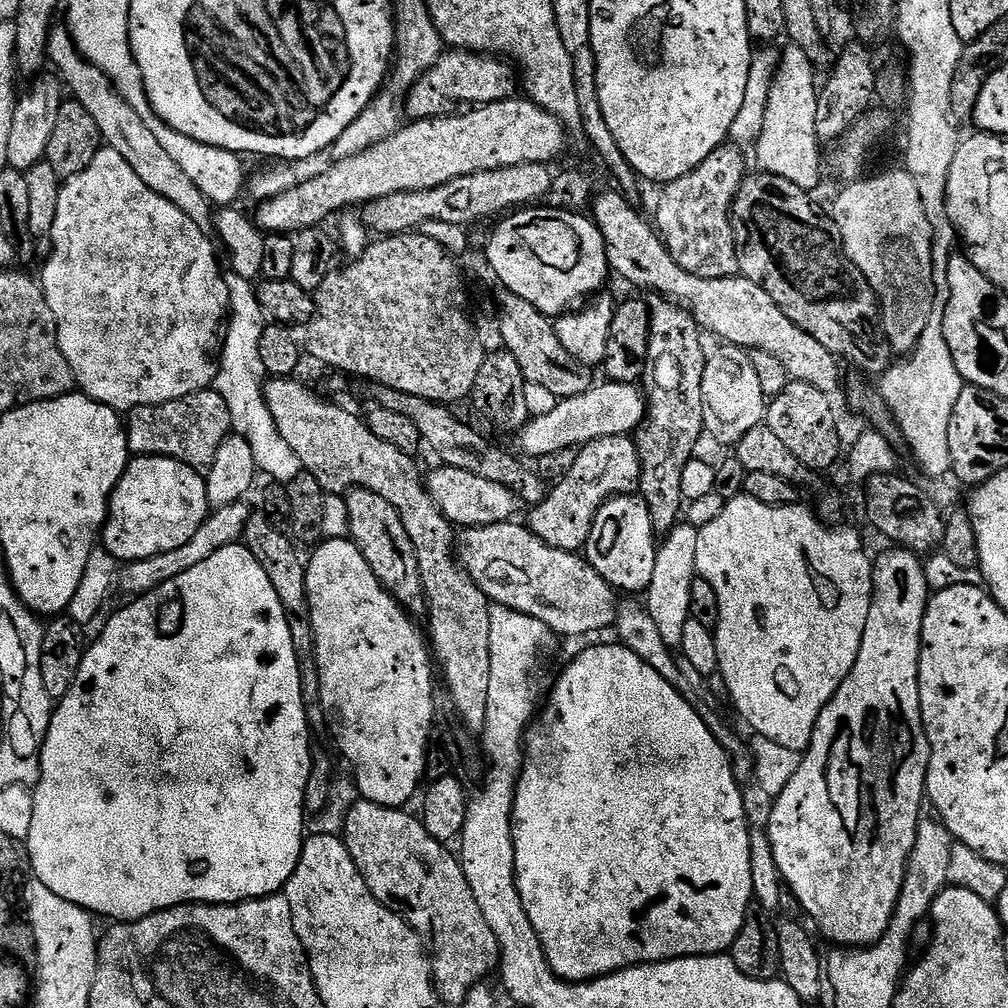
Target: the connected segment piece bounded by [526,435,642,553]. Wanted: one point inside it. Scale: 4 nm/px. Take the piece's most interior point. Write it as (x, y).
(607, 467)

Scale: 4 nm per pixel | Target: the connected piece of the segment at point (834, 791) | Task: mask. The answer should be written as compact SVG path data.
M892 546L889 549L889 552L882 553L880 557L877 555L872 565L872 601L866 630L862 634L862 646L858 650L858 662L854 662L854 670L850 670L842 686L838 686L834 698L830 698L830 702L822 710L814 726L810 746L802 754L798 774L794 774L794 778L790 778L790 786L786 786L782 794L775 797L773 804L776 805L773 806L772 813L768 816L768 826L766 825L766 833L773 848L774 862L777 864L780 879L786 885L787 891L796 895L803 915L805 917L808 915L820 927L820 932L826 939L833 940L836 946L843 946L848 950L876 944L883 938L884 931L888 928L900 897L908 859L914 850L918 826L922 819L920 803L925 803L928 786L930 742L926 738L920 709L920 650L924 643L922 638L924 611L928 609L930 599L928 576L920 565L921 557L917 553L899 546Z

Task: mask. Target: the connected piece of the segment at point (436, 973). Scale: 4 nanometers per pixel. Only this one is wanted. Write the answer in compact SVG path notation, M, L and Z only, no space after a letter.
M363 798L357 801L349 810L342 831L343 842L350 850L354 866L358 866L376 901L398 914L420 935L420 941L428 949L432 961L432 983L436 986L437 997L443 1003L445 1000L448 1004L460 1006L472 987L487 981L487 976L497 971L500 947L498 938L494 938L494 930L490 930L486 918L482 918L482 910L470 891L470 882L466 882L459 859L453 853L451 856L441 841L430 838L419 815L411 816L408 810L378 806Z

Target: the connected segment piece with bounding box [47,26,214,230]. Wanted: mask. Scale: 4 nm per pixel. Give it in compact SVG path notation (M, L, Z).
M56 26L51 29L48 38L47 63L51 67L54 66L52 68L58 73L71 99L86 106L86 110L90 110L90 118L98 122L101 141L107 147L118 150L118 154L122 154L122 158L130 162L134 174L138 174L138 178L142 178L142 182L146 182L150 190L174 202L174 206L178 206L182 214L190 217L201 229L207 229L214 216L213 205L208 203L202 190L198 190L198 186L194 186L194 182L190 182L188 175L170 159L170 154L166 154L166 149L158 143L158 138L154 138L152 131L142 123L142 118L138 118L134 106L130 106L130 102L120 97L110 78L106 78L102 70L88 63L77 52L76 45L72 43L68 35L67 27Z

